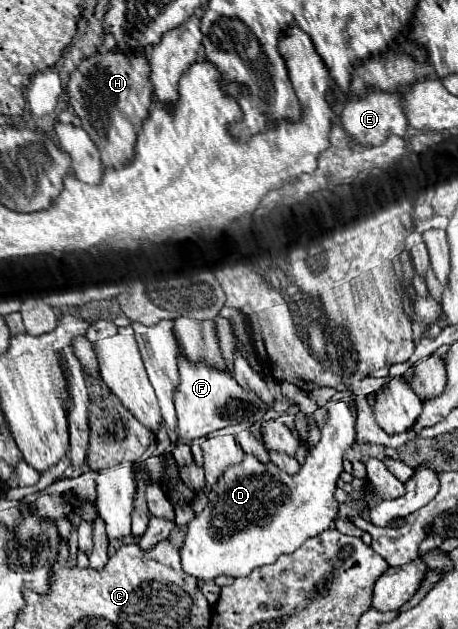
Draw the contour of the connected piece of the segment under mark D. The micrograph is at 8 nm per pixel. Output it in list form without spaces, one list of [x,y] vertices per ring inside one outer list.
[[[329,401],[327,403],[327,423],[323,425],[323,435],[317,447],[313,447],[307,455],[307,461],[299,469],[297,475],[289,477],[287,473],[281,473],[273,463],[263,465],[255,457],[245,455],[241,465],[229,467],[223,477],[217,481],[209,495],[209,503],[203,509],[201,515],[197,515],[189,527],[185,541],[179,549],[181,553],[181,567],[187,575],[203,581],[213,581],[219,575],[227,577],[247,577],[253,569],[273,563],[283,553],[293,553],[297,547],[301,547],[309,537],[319,535],[321,531],[331,527],[331,521],[337,517],[339,503],[335,501],[335,481],[339,479],[343,471],[343,457],[345,453],[355,445],[357,433],[357,413],[353,401]]]

